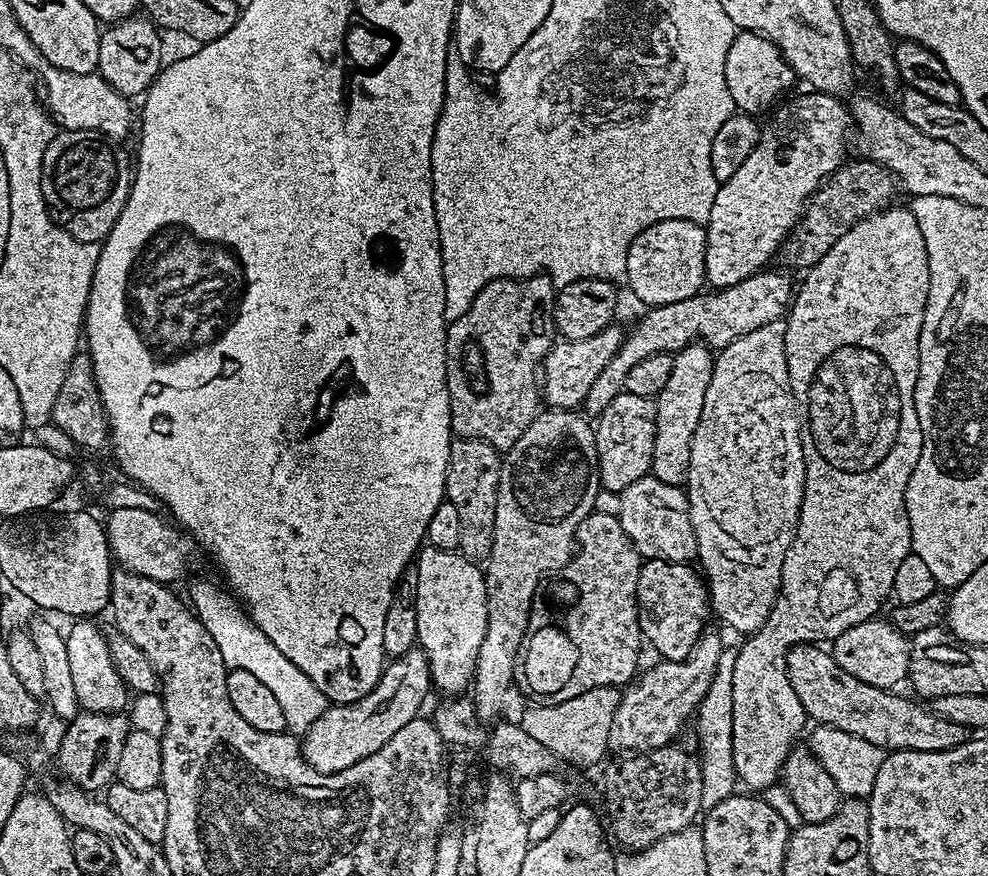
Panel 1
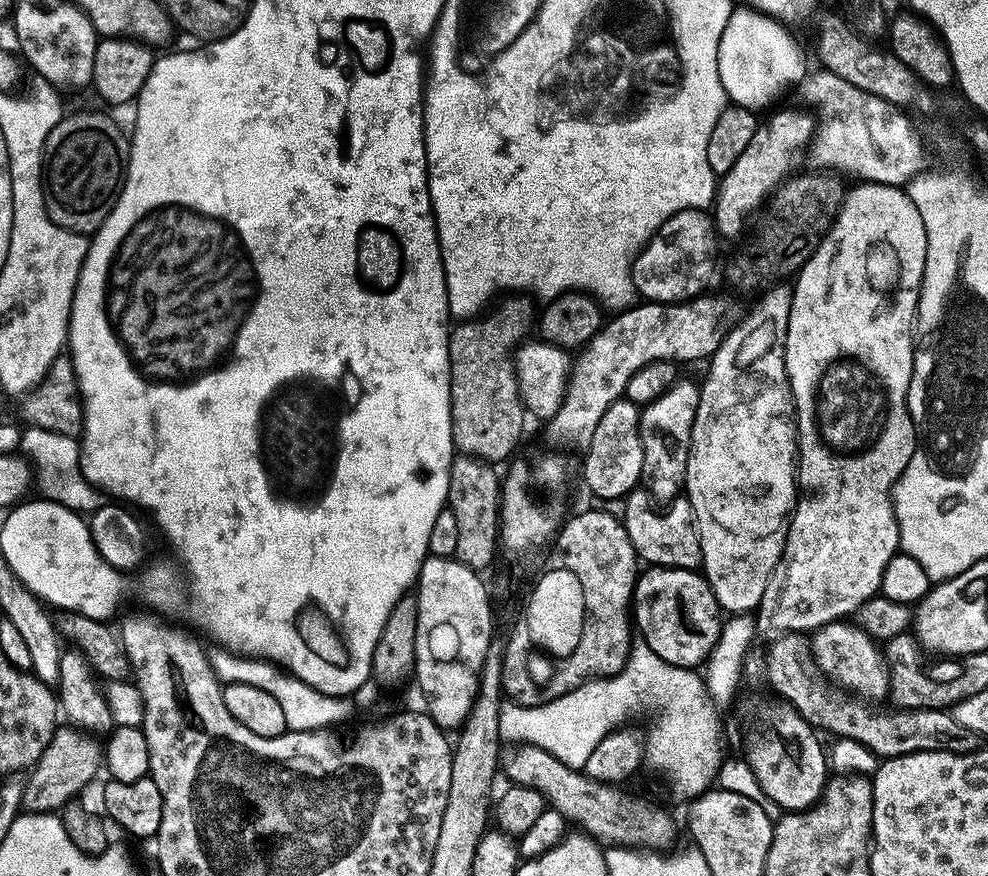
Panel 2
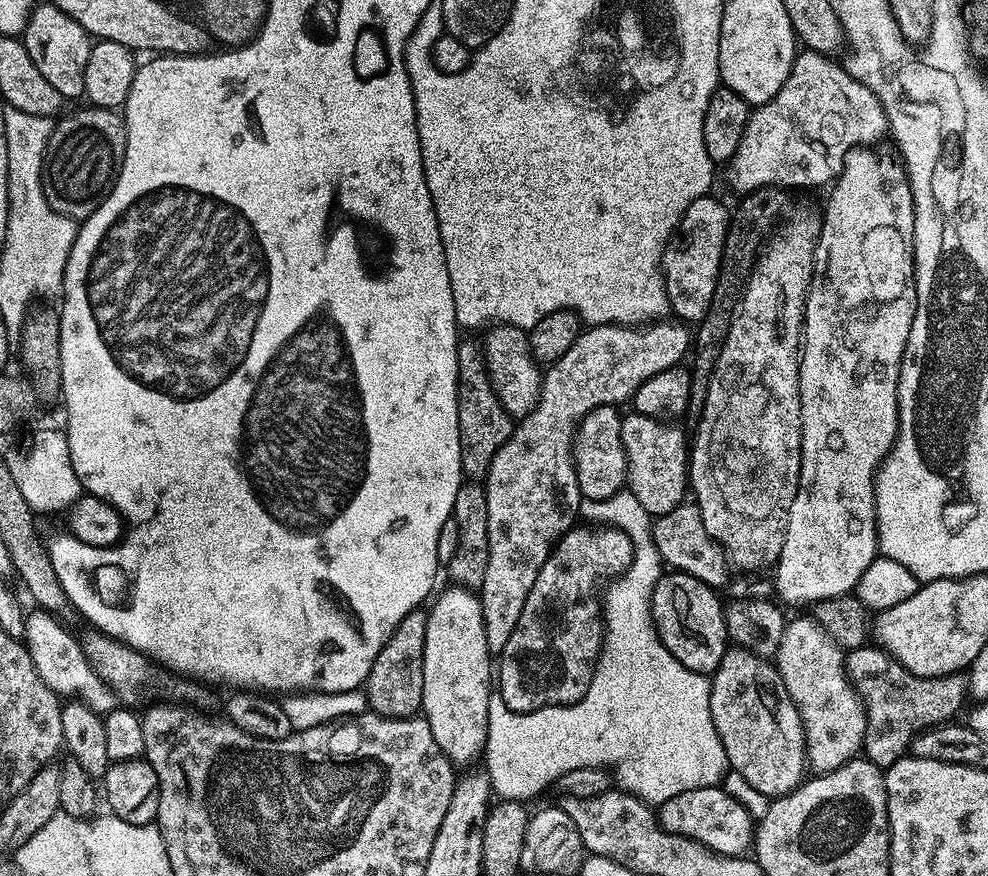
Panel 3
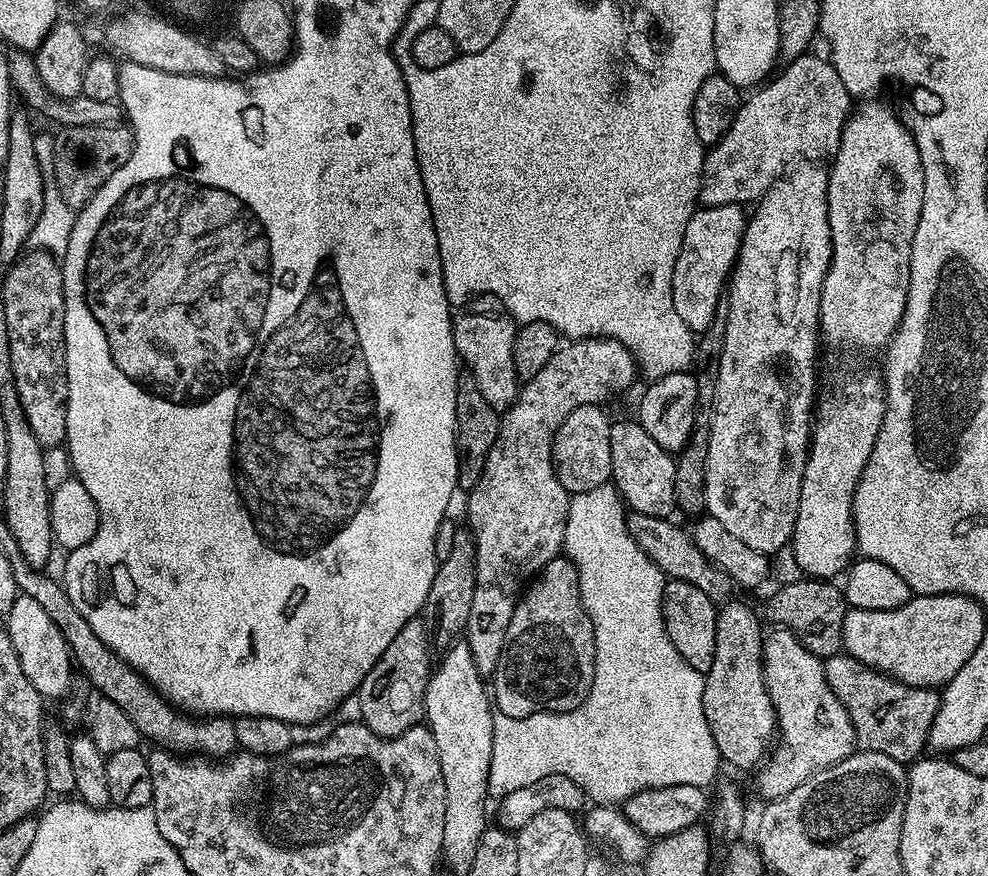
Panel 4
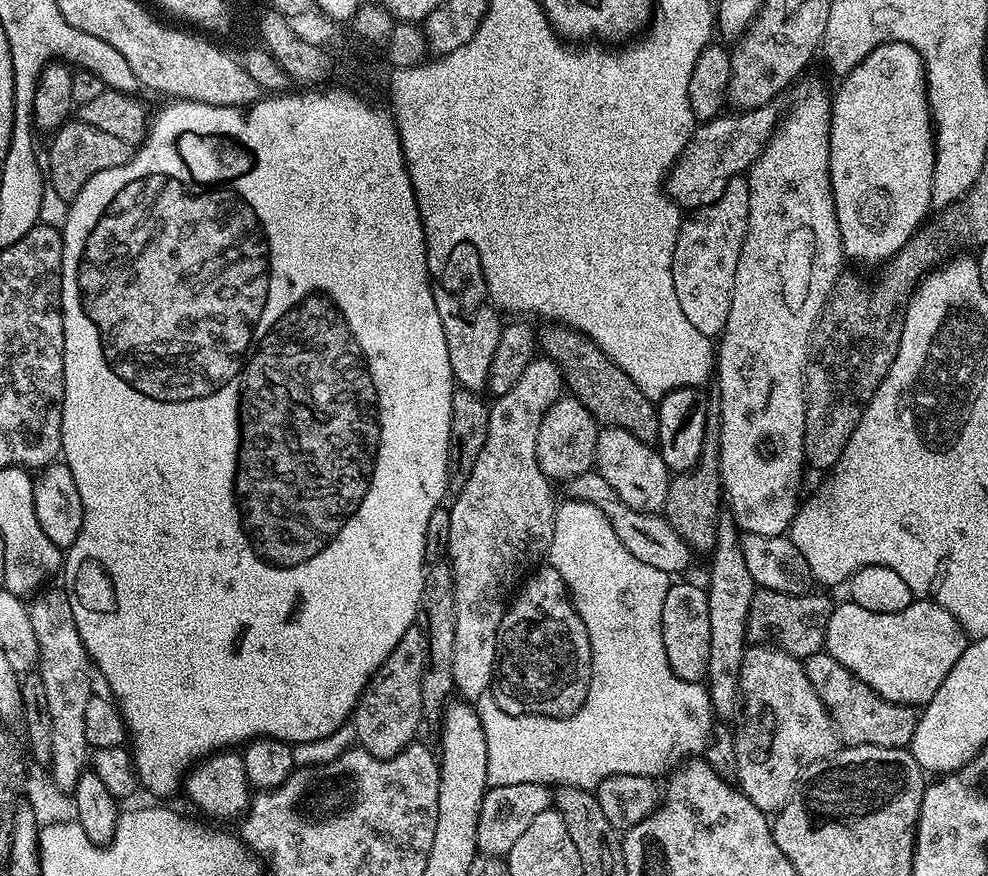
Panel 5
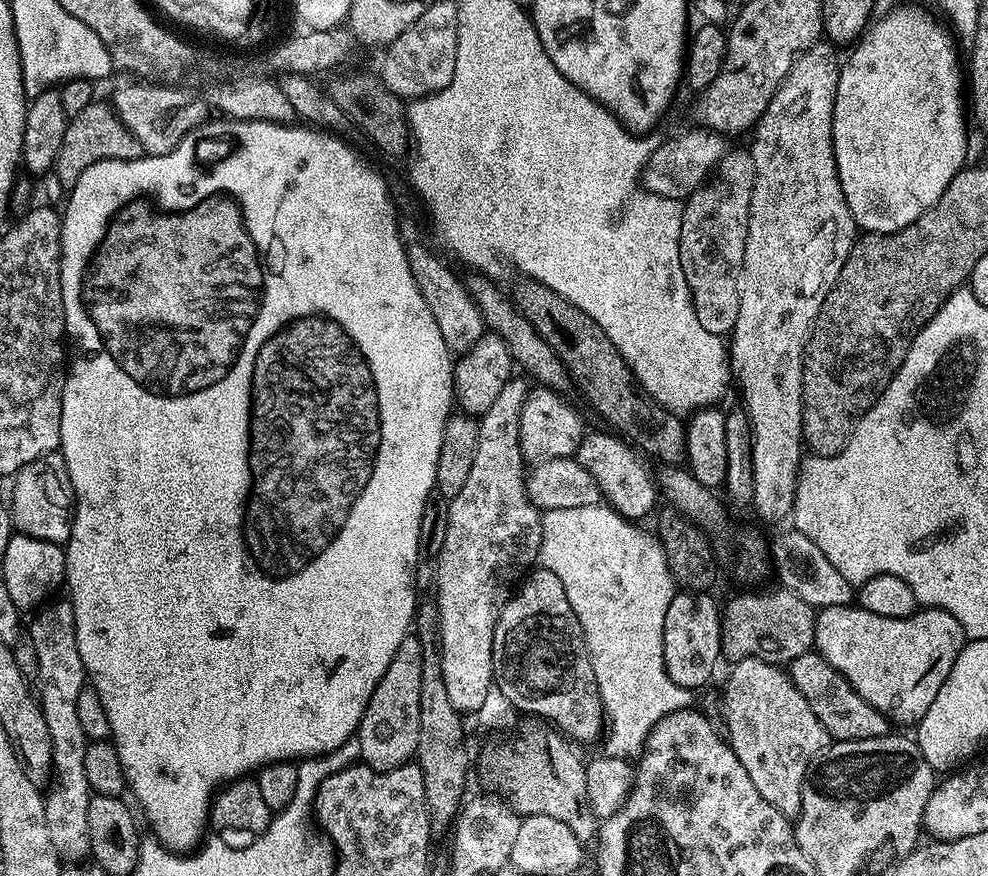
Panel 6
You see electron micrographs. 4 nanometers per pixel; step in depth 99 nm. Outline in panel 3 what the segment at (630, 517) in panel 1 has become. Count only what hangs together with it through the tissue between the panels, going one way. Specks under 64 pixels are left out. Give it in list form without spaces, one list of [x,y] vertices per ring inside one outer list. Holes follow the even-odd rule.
[[[695,503],[679,504],[670,514],[655,517],[651,529],[652,542],[661,561],[669,569],[690,574],[714,589],[723,589],[723,584],[728,580],[730,561],[725,556],[724,549],[709,538],[706,526],[702,522],[702,514],[696,509]]]

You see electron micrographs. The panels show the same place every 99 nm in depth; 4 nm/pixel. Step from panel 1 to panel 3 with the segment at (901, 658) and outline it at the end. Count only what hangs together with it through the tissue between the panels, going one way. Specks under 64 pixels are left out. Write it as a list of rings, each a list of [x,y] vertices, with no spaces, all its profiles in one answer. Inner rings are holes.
[[[808,615],[802,617],[801,620],[789,619],[785,623],[782,642],[778,642],[778,650],[774,657],[775,668],[790,698],[796,703],[796,709],[802,718],[808,767],[816,774],[838,770],[838,766],[842,766],[847,760],[857,759],[864,747],[864,735],[866,734],[864,703],[848,681],[848,675],[844,669],[845,655],[845,649],[838,647],[830,638],[830,634],[826,634],[823,626]]]

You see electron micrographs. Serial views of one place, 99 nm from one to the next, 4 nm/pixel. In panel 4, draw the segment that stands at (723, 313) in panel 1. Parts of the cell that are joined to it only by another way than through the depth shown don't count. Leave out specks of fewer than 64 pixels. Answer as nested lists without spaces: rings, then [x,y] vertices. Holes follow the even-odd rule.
[[[593,336],[586,340],[573,340],[557,347],[556,353],[550,358],[550,362],[546,362],[546,366],[542,366],[542,370],[538,370],[538,374],[534,374],[534,378],[523,381],[522,387],[516,393],[516,400],[508,407],[507,412],[500,417],[500,429],[498,430],[498,438],[494,442],[494,446],[490,450],[490,454],[486,458],[486,466],[482,470],[482,478],[478,478],[478,482],[467,493],[468,496],[468,521],[467,527],[470,529],[474,538],[474,546],[476,547],[476,589],[474,590],[474,602],[470,602],[470,618],[466,629],[466,643],[470,654],[474,660],[474,666],[480,675],[488,678],[495,673],[500,655],[504,649],[504,639],[508,633],[508,627],[512,621],[512,615],[516,609],[516,602],[522,595],[522,589],[540,572],[546,562],[550,562],[556,556],[561,555],[564,546],[564,535],[566,534],[566,518],[568,517],[568,501],[570,494],[562,486],[562,482],[558,482],[556,477],[556,468],[552,464],[552,443],[558,434],[558,430],[562,426],[562,422],[571,412],[578,410],[578,406],[583,404],[600,404],[604,402],[607,396],[612,396],[615,392],[624,392],[638,377],[638,365],[636,359],[632,356],[632,351],[626,346],[622,346],[622,342],[613,340],[607,336]]]

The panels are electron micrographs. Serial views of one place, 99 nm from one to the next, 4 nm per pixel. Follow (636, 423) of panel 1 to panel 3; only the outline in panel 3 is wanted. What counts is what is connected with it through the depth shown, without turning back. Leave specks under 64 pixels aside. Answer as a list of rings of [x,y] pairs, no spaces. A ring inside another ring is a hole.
[[[607,404],[586,414],[576,431],[572,458],[576,462],[576,477],[580,495],[585,501],[605,500],[625,487],[628,478],[626,450],[622,446],[622,412]]]

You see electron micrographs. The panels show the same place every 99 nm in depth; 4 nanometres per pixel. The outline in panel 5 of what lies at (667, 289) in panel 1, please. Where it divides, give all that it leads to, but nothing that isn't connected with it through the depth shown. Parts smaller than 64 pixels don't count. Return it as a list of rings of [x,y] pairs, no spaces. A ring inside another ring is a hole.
[[[736,176],[726,186],[726,190],[722,190],[722,198],[718,198],[718,202],[714,202],[705,208],[695,209],[691,214],[683,217],[680,225],[680,232],[676,236],[676,245],[674,246],[674,254],[672,255],[672,273],[674,274],[674,294],[678,294],[678,306],[682,306],[682,314],[686,314],[686,318],[698,331],[709,338],[719,337],[726,326],[726,318],[730,318],[730,302],[732,301],[732,291],[734,290],[734,270],[738,270],[738,254],[742,250],[742,242],[744,241],[744,231],[748,228],[748,203],[750,202],[750,194],[748,193],[748,181],[744,176]]]

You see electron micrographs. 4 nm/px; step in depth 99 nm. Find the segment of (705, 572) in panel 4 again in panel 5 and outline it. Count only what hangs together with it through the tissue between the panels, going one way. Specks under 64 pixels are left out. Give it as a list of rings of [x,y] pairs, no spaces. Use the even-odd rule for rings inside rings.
[[[583,472],[581,476],[567,481],[566,488],[571,499],[598,506],[598,510],[606,514],[614,526],[614,534],[618,534],[622,546],[626,546],[626,550],[630,550],[638,562],[646,562],[646,566],[654,566],[654,570],[669,574],[684,572],[691,566],[694,559],[692,547],[684,541],[682,534],[678,534],[678,530],[674,530],[674,526],[670,526],[668,519],[659,512],[643,512],[634,510],[634,506],[626,506],[626,502],[614,494],[614,486],[610,486],[610,482],[606,482],[600,472]]]

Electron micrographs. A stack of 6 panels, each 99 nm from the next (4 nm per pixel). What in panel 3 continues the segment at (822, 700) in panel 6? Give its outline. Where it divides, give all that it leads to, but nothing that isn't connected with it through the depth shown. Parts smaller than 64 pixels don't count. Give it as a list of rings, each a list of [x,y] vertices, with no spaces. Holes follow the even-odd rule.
[[[879,646],[851,649],[845,655],[844,669],[853,690],[860,695],[866,714],[863,755],[879,768],[888,769],[909,751],[912,739],[935,724],[947,724],[968,696],[968,677],[964,672],[926,678],[906,670]]]

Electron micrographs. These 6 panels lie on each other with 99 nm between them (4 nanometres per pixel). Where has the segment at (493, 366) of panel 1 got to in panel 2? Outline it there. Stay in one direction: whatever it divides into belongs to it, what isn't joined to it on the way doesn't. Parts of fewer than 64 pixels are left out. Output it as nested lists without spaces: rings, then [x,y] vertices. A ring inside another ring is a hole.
[[[512,294],[505,300],[508,301],[497,312],[489,311],[479,318],[469,318],[457,323],[448,337],[452,446],[461,456],[473,456],[475,460],[485,462],[497,462],[496,460],[504,459],[507,461],[513,455],[511,452],[515,450],[516,443],[524,432],[524,420],[526,421],[526,409],[520,400],[520,383],[516,380],[514,349],[518,342],[529,335],[527,332],[531,328],[533,331],[533,301],[524,294]]]

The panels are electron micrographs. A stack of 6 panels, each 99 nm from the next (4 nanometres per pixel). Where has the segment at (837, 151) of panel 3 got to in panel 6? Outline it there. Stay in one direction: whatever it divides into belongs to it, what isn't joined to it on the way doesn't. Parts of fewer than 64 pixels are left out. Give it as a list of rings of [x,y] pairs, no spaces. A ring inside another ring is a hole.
[[[696,126],[693,132],[684,132],[681,136],[666,141],[662,144],[662,148],[672,153],[669,156],[660,156],[659,151],[650,154],[642,173],[643,191],[653,192],[671,200],[681,202],[687,200],[715,173],[726,151],[724,143],[726,140],[721,133],[713,132],[703,126]]]

